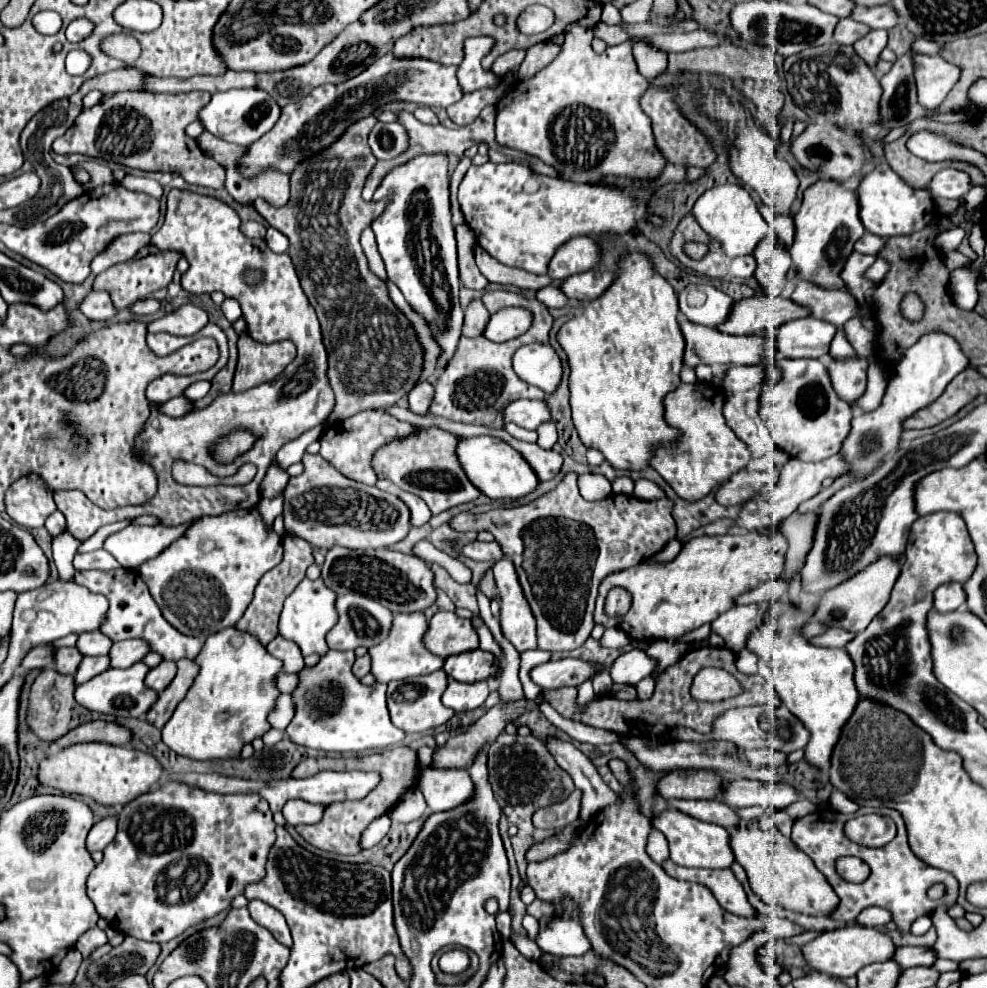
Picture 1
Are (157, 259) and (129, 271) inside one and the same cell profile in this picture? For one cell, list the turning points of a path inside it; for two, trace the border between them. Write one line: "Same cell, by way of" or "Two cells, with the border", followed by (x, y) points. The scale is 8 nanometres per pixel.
Same cell, by way of (142, 264)

